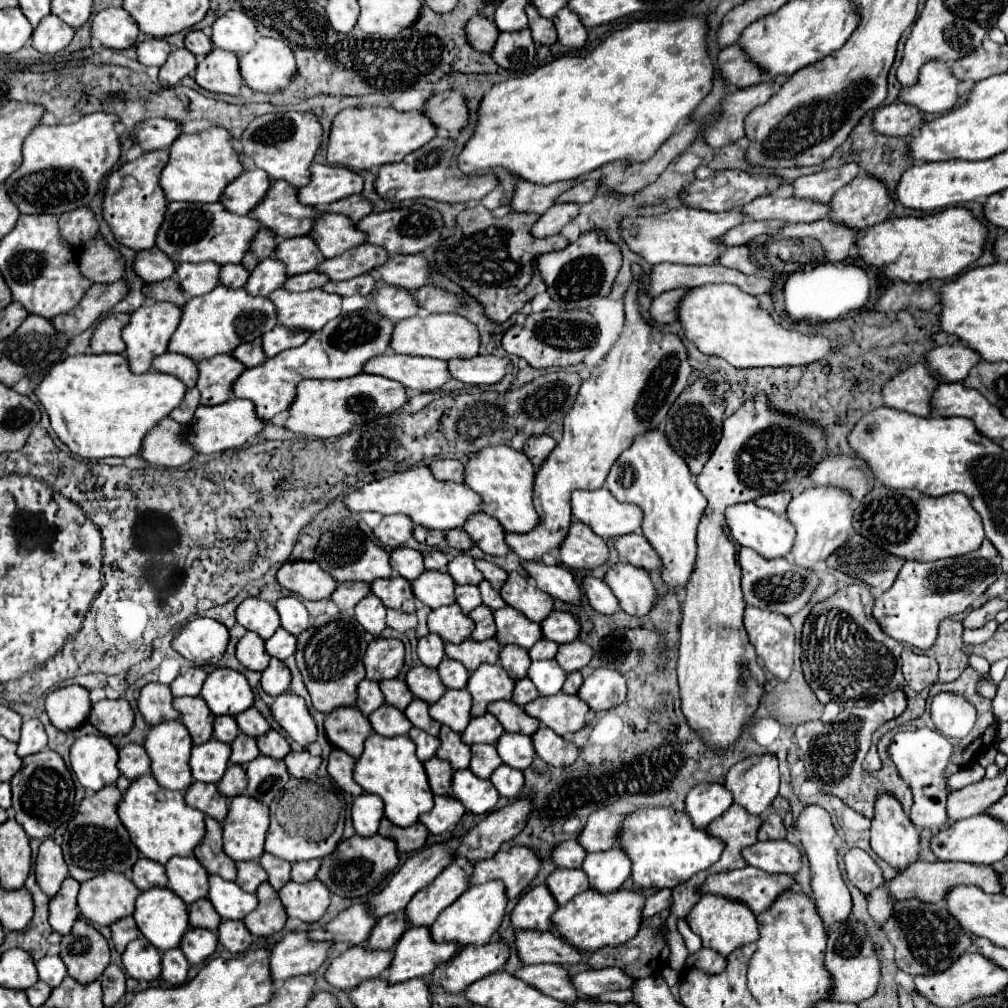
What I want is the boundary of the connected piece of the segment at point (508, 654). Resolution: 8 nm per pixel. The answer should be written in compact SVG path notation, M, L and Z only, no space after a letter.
M503 646L501 648L501 658L499 658L499 664L509 672L509 676L513 680L521 680L527 676L527 670L529 670L529 664L531 664L531 658L527 654L525 648L517 648L517 646Z

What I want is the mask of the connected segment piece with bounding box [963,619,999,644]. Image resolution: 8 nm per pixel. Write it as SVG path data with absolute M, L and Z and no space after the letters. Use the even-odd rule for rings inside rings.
M993 619L989 620L985 626L981 626L981 628L977 628L977 630L963 630L963 642L967 642L967 644L979 644L979 642L985 642L985 640L989 640L991 636L995 633L999 626L999 623Z

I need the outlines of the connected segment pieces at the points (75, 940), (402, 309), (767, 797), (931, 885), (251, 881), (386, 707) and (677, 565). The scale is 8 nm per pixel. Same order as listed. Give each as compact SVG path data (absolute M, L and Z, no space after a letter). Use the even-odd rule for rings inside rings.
M79 918L73 930L61 940L61 958L69 970L69 976L81 984L95 982L111 960L107 940L83 918Z
M393 286L373 288L371 298L373 298L377 312L395 323L403 318L419 314L419 306L417 306L415 298L411 296L411 292L407 292L403 288L393 288Z
M773 754L749 756L731 766L725 788L733 794L733 802L749 814L763 814L779 792L779 768Z
M913 862L909 868L901 870L893 880L887 880L883 888L891 894L895 900L923 900L923 902L941 902L945 898L945 892L957 884L971 884L985 892L1001 892L999 874L991 866L983 864L965 864L965 862Z
M237 862L237 886L245 892L255 894L257 886L267 880L267 872L259 862Z
M383 704L381 708L377 708L369 716L369 722L371 722L373 730L381 736L403 736L413 728L413 724L407 720L407 716L403 716L403 712L393 708L391 704Z
M651 430L637 436L633 446L625 450L611 466L605 486L617 500L637 504L643 510L641 530L663 562L661 580L671 590L685 590L685 584L695 570L695 532L707 500L697 490L685 460L673 452L665 434Z

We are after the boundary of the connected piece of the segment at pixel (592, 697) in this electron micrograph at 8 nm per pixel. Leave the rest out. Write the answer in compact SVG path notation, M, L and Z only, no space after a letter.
M595 668L583 682L579 698L589 704L593 712L611 710L625 702L625 678L615 668Z

